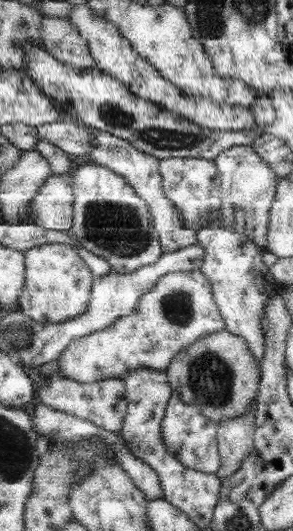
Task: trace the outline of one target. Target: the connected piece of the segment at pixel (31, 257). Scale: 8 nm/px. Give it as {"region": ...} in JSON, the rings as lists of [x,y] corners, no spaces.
{"region":[[[50,243],[25,253],[26,287],[21,295],[20,312],[40,323],[60,323],[86,314],[92,299],[96,276],[71,245]]]}

